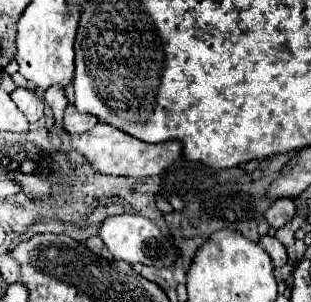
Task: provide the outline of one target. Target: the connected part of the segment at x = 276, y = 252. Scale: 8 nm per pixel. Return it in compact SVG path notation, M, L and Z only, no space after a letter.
M265 235L265 237L259 239L259 245L269 253L269 257L271 257L271 261L273 261L275 267L283 267L287 263L287 251L285 251L283 243L277 241L275 237Z

